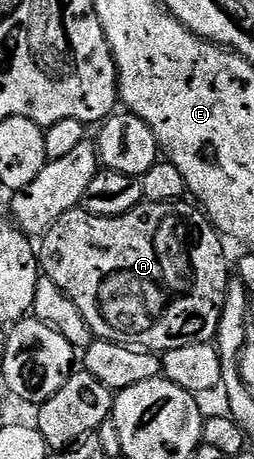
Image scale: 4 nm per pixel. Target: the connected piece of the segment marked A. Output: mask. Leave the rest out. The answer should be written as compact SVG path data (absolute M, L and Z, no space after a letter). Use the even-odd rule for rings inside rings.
M186 200L176 202L147 202L143 201L133 206L127 214L118 214L115 218L101 218L90 214L87 210L75 208L64 216L60 216L48 233L43 234L37 247L40 270L45 277L60 288L80 308L80 316L89 324L95 339L104 342L118 342L121 346L141 348L147 352L165 352L172 348L184 348L184 344L213 343L218 333L218 324L222 315L222 306L226 303L226 288L232 281L232 274L226 271L226 254L222 251L223 239L220 237L210 219L202 213L197 205Z

